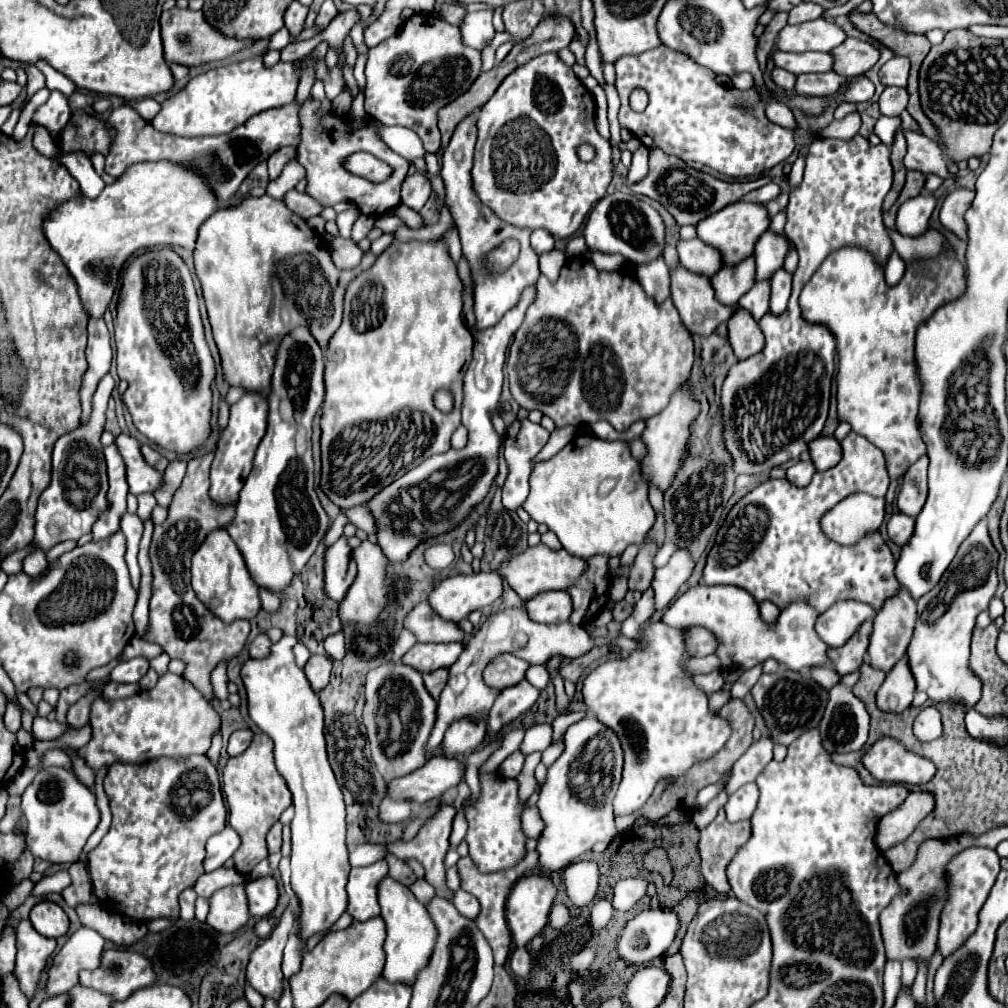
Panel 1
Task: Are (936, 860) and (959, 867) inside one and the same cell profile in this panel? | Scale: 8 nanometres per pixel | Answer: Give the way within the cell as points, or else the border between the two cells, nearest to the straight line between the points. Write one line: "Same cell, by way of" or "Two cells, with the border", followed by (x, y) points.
Two cells, with the border (937, 944), (941, 913), (947, 904), (949, 896), (950, 883), (946, 878), (946, 866), (953, 860), (953, 857), (956, 857), (956, 854), (975, 845)

